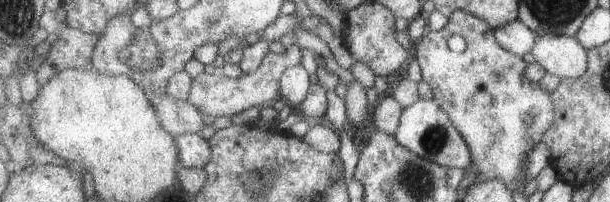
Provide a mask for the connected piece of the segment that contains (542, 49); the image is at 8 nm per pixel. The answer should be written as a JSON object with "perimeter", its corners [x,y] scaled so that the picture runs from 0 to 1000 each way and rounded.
{"perimeter":[[[946,178],[884,183],[872,277],[897,356],[915,376],[920,396],[949,391],[966,347],[966,252]]]}

